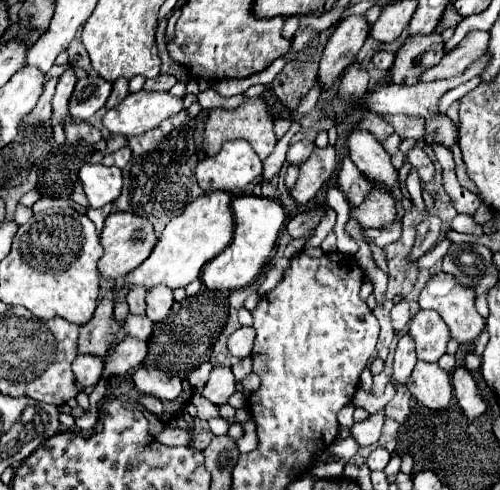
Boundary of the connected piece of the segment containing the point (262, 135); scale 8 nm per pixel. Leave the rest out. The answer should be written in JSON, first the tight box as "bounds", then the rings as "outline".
{"bounds":[203,96,277,160],"outline":[[[261,96],[249,98],[241,106],[233,108],[233,110],[213,108],[209,112],[209,118],[207,118],[207,124],[205,124],[205,142],[203,142],[205,144],[205,152],[207,152],[207,156],[215,156],[221,150],[223,142],[235,140],[235,138],[243,138],[255,148],[257,156],[261,160],[265,160],[273,152],[275,142],[277,142],[275,132],[273,132],[273,122],[275,122],[275,116],[273,116],[273,112],[269,110],[269,106],[265,104],[265,100]]]}

